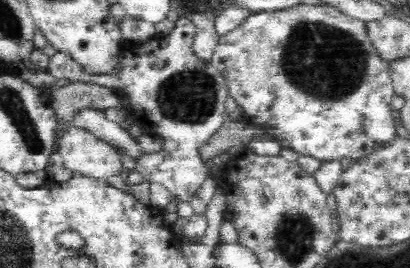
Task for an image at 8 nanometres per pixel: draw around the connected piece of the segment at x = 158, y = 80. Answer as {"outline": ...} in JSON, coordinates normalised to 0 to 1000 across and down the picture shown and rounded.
{"outline":[[[434,63],[427,97],[390,157],[366,146],[356,160],[310,157],[293,179],[293,224],[280,250],[256,272],[215,272],[205,243],[188,231],[161,194],[137,194],[120,216],[112,261],[132,284],[134,299],[159,291],[171,310],[190,302],[224,306],[244,321],[280,332],[305,377],[312,440],[344,478],[356,481],[385,507],[395,507],[398,537],[390,563],[351,575],[332,597],[332,634],[346,649],[351,672],[395,687],[415,739],[424,754],[461,754],[488,709],[493,687],[512,653],[500,601],[488,590],[483,560],[507,530],[544,466],[549,444],[551,362],[559,358],[551,295],[517,235],[498,235],[473,213],[468,190],[471,142],[478,119],[476,90],[454,63]]]}

